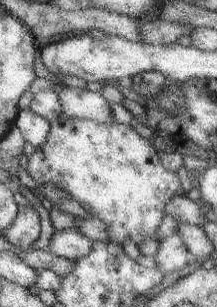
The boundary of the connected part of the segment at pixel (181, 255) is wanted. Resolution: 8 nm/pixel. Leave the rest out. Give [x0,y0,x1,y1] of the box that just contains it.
[153,232,194,273]

